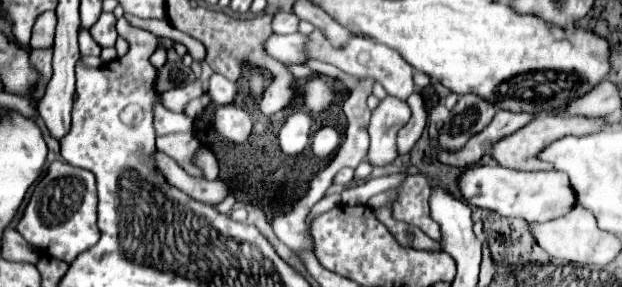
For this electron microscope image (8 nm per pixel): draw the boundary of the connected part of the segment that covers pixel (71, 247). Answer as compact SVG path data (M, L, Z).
M52 163L32 193L32 199L18 223L22 237L40 249L44 255L72 263L76 255L90 249L100 239L96 225L96 179L90 171L72 167L68 163Z

